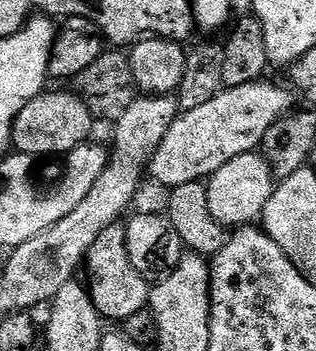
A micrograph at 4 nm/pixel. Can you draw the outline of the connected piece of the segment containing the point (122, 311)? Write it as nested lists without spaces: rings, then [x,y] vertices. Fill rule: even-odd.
[[[123,223],[111,224],[98,234],[98,238],[88,250],[87,268],[86,287],[91,293],[94,306],[105,321],[123,322],[130,318],[130,314],[138,314],[138,310],[148,308],[150,284],[141,272],[134,270],[134,262],[130,262],[126,246],[126,227]]]

